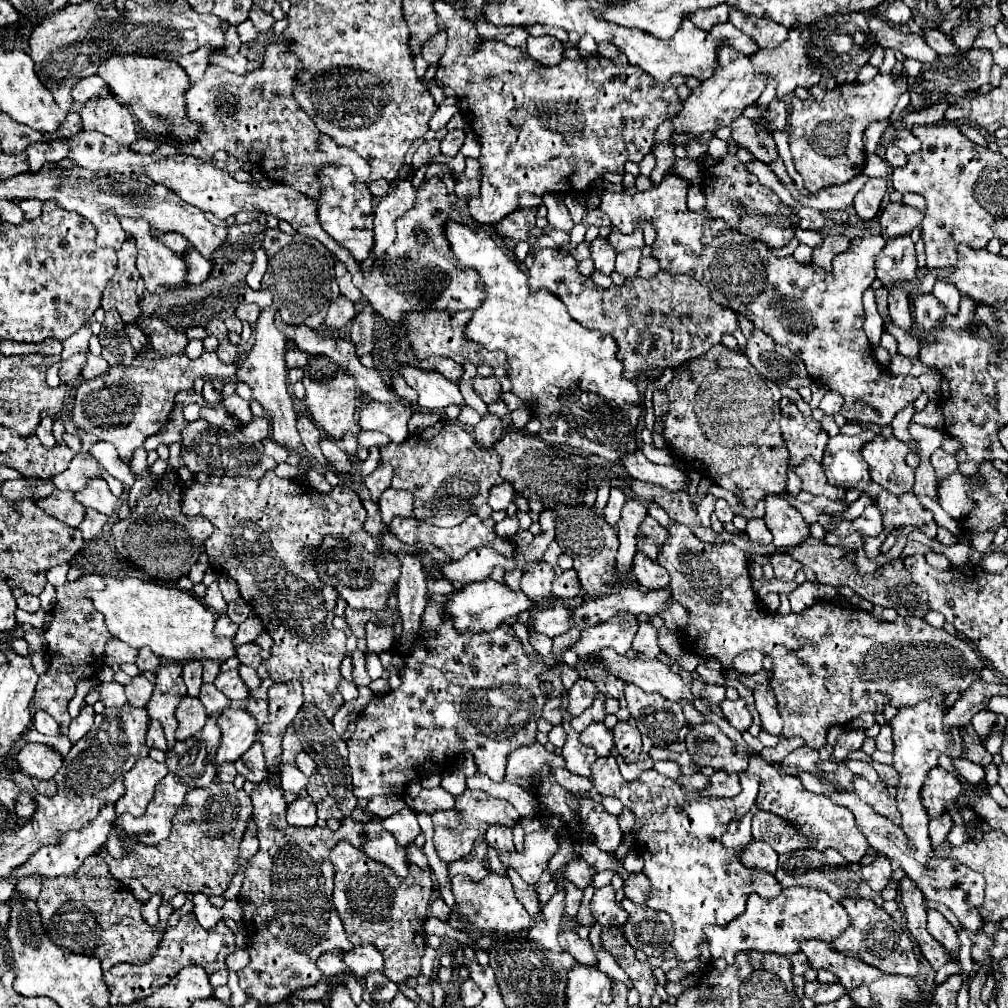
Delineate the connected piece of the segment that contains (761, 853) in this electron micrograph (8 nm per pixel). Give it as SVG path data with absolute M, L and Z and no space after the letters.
M754 840L742 850L742 862L746 862L748 868L760 868L774 874L778 864L778 854L770 848L770 844Z

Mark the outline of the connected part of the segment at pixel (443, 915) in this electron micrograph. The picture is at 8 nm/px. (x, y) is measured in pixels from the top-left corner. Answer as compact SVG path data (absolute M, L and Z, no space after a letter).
M442 898L432 900L428 912L430 912L430 916L434 916L434 918L438 918L438 920L444 920L444 922L446 922L448 916L450 916L450 908L446 906L446 902L444 902Z

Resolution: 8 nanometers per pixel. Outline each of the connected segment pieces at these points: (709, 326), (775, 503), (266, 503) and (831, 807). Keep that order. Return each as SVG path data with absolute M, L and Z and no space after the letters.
M538 250L534 254L534 264L528 272L530 288L536 290L550 290L560 300L564 300L570 316L580 322L584 328L600 330L618 342L618 358L624 364L626 378L640 380L644 376L644 368L648 364L662 366L662 368L678 368L678 364L684 364L686 360L692 360L694 356L702 356L702 352L708 352L712 344L718 344L722 336L734 334L738 328L738 316L720 304L716 304L710 298L710 288L702 286L692 276L670 276L668 272L658 272L656 276L644 280L644 278L628 278L624 286L610 286L608 290L602 290L596 286L590 278L580 274L578 262L560 250Z
M770 494L766 500L766 526L774 536L776 548L796 548L806 538L810 538L810 530L806 520L798 510L794 510L786 498Z
M266 472L266 476L260 482L224 476L218 486L192 484L190 488L186 488L182 512L186 516L204 516L214 524L214 532L206 540L204 548L210 558L210 564L218 572L228 572L230 568L238 568L244 564L244 560L256 562L252 564L254 568L250 570L246 568L246 572L242 572L244 578L238 578L236 574L234 580L238 584L240 596L260 616L262 624L266 626L266 632L274 640L274 646L270 648L272 656L270 660L264 662L268 676L274 682L298 680L304 688L304 702L318 706L324 712L324 716L332 720L336 710L344 704L344 698L338 694L336 684L342 680L340 662L346 656L346 636L326 636L330 630L334 630L332 620L334 620L338 592L318 578L318 572L314 568L314 550L310 546L322 544L326 536L344 538L360 546L376 546L374 538L362 528L366 520L366 510L362 506L362 500L358 500L358 494L346 486L336 486L330 492L322 494L318 502L314 502L310 498L308 486L302 486L294 480L282 480L274 472Z
M754 754L750 758L748 772L756 772L762 778L762 782L760 782L760 794L756 798L758 810L772 812L772 814L784 818L786 822L790 822L792 826L796 826L798 830L802 830L806 834L806 838L812 840L810 848L814 848L814 850L834 848L840 854L844 854L844 858L850 860L850 862L860 862L862 860L862 856L868 850L868 842L858 832L856 820L854 820L854 816L852 816L852 812L848 808L832 804L832 800L826 800L826 796L814 796L810 792L804 792L802 782L798 778L794 778L794 776L780 776L758 754Z

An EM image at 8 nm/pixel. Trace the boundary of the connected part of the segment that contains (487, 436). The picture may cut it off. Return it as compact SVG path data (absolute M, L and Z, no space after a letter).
M488 414L476 424L474 438L478 444L482 444L482 448L492 448L502 438L502 430L504 430L504 426L502 426L500 418L494 414Z

